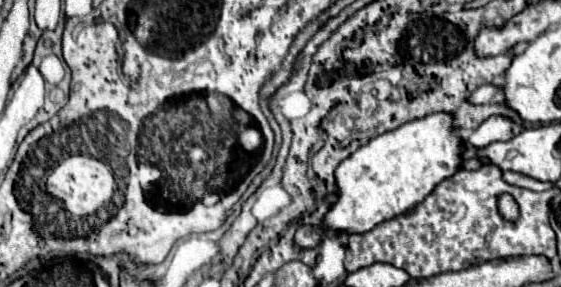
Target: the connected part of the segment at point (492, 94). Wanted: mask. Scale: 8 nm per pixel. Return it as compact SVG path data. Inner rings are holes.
M480 86L468 98L470 104L494 104L500 100L502 100L502 88L500 86Z

